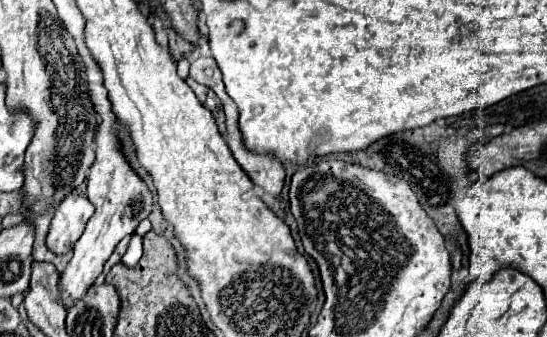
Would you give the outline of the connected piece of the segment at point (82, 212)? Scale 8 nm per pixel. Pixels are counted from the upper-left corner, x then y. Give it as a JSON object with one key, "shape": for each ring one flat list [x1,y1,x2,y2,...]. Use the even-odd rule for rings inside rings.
{"shape":[[68,194,54,212,50,222,50,232,46,244,52,252,64,254,74,248,74,242,82,236,82,230,90,216,94,214,94,206,88,198,80,194]]}

